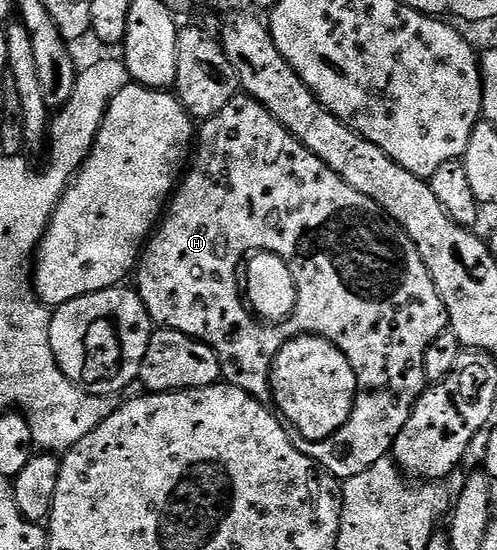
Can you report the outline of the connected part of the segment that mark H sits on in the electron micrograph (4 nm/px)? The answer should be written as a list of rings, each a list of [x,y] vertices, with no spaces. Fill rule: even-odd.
[[[245,96],[233,98],[224,108],[220,108],[220,112],[216,112],[216,116],[207,118],[201,123],[196,134],[196,149],[193,151],[192,161],[189,163],[184,177],[177,183],[160,225],[147,241],[140,255],[140,261],[136,267],[136,278],[137,274],[138,295],[140,300],[144,300],[150,321],[154,323],[155,327],[184,332],[184,336],[208,344],[208,348],[212,348],[212,352],[216,352],[216,356],[220,360],[222,378],[229,385],[248,392],[258,402],[269,403],[271,401],[270,373],[273,370],[273,360],[284,344],[288,344],[292,339],[302,335],[318,335],[330,341],[347,357],[349,364],[355,370],[358,381],[358,394],[355,396],[355,404],[347,423],[340,428],[338,433],[328,436],[322,442],[306,440],[296,429],[290,430],[292,444],[296,448],[300,448],[300,452],[304,452],[304,456],[316,460],[316,464],[320,464],[329,474],[333,474],[339,480],[360,476],[360,472],[368,472],[368,468],[372,468],[372,464],[376,464],[376,460],[387,457],[393,451],[396,436],[400,436],[404,424],[408,424],[408,416],[414,410],[418,398],[428,389],[424,354],[428,352],[432,342],[441,334],[447,333],[448,330],[444,300],[440,300],[440,292],[436,292],[436,284],[432,280],[416,244],[412,244],[410,237],[386,215],[386,211],[382,207],[377,206],[368,196],[364,196],[364,192],[356,192],[356,188],[352,188],[352,184],[344,184],[344,180],[340,180],[340,176],[336,176],[336,172],[332,172],[332,168],[328,168],[328,164],[324,164],[324,160],[320,160],[320,156],[316,156],[308,148],[304,148],[304,144],[300,144],[300,140],[296,140],[296,136],[288,133],[284,124],[280,124],[280,120],[276,120],[276,116],[272,116],[272,112],[268,112],[268,108],[261,106],[254,98]],[[259,252],[277,254],[279,258],[284,259],[292,272],[292,280],[296,288],[294,311],[281,322],[270,325],[263,324],[249,305],[244,304],[244,282],[240,275],[243,273],[244,263],[247,259]]]

